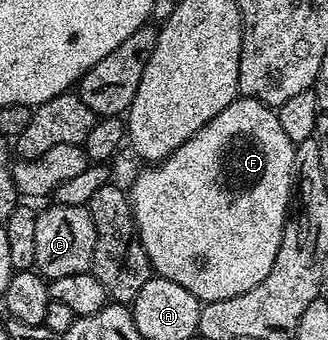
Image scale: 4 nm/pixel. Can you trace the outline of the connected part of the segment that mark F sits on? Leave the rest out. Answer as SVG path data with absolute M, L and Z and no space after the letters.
M240 95L236 100L231 101L221 113L214 115L214 119L206 123L206 127L202 127L190 140L182 143L182 147L178 147L165 161L144 167L144 170L132 181L130 200L132 214L136 220L136 231L140 235L142 247L146 247L146 255L152 264L153 274L178 283L178 287L186 287L186 291L190 291L190 295L194 295L202 303L234 299L250 291L250 287L258 287L258 283L262 283L262 279L270 275L270 267L274 267L274 259L282 243L284 222L290 209L290 194L294 189L293 163L294 142L286 139L286 131L282 131L279 112L271 105L263 105L261 101L256 101L252 97Z

